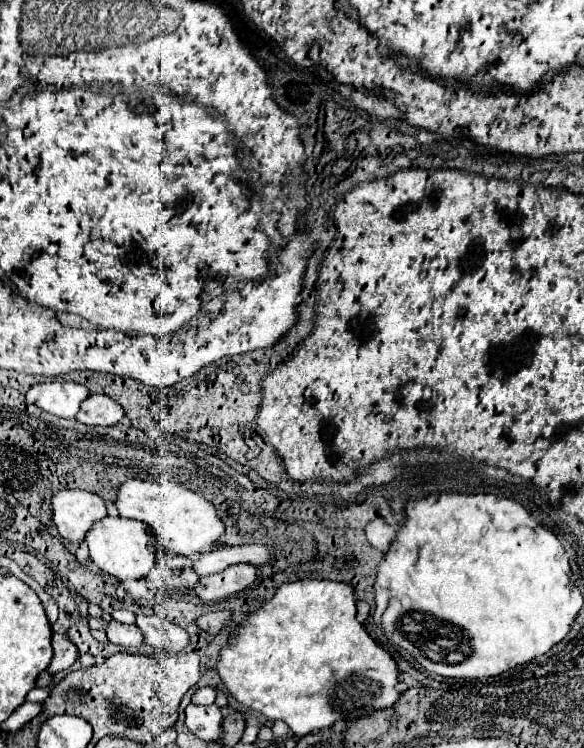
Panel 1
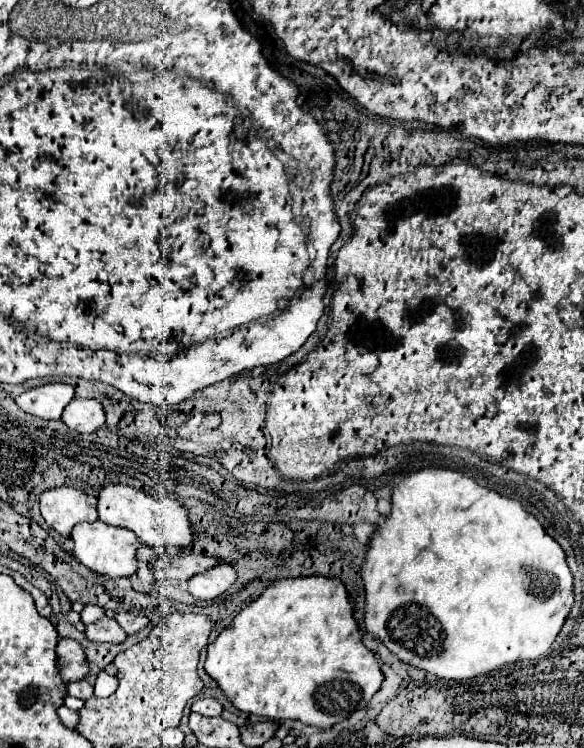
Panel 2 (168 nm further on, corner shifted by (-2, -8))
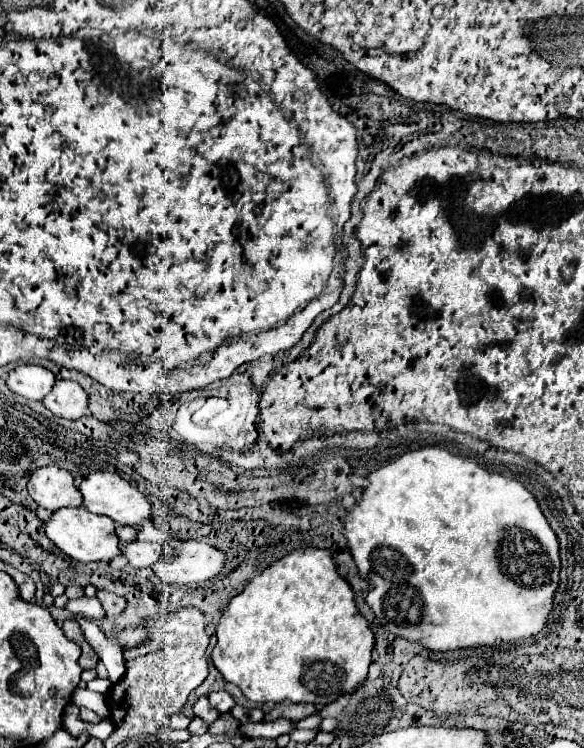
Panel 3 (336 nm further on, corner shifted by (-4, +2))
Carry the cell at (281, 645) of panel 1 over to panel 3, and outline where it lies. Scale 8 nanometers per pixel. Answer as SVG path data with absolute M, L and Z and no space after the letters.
M303 548L279 558L259 576L245 584L217 624L217 644L213 648L213 664L221 676L239 686L251 702L307 702L327 706L343 694L351 694L367 676L375 636L367 620L359 614L353 590L335 570L329 550Z

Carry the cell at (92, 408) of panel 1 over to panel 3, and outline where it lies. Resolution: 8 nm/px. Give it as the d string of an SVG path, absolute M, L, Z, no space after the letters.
M57 380L55 388L41 400L55 416L79 420L87 414L87 392L73 380Z

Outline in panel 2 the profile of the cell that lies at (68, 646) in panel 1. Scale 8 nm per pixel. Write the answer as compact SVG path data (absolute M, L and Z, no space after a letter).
M61 638L59 640L57 660L59 660L59 674L61 674L61 678L65 682L83 680L87 676L87 672L89 672L83 648L71 638Z

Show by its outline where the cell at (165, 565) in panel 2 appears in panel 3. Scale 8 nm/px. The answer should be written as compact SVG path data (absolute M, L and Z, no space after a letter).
M133 540L125 546L121 546L121 554L129 560L133 568L149 568L151 564L159 562L163 558L165 546L159 542L143 542L143 540Z

